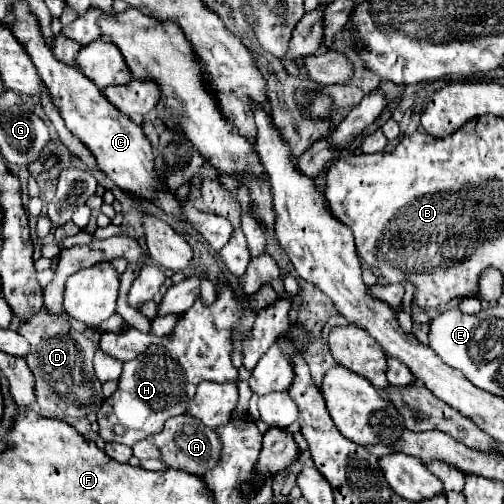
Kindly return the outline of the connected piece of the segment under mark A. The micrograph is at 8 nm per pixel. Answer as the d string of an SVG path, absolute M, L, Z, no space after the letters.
M188 412L166 420L162 432L150 436L148 442L156 444L162 450L162 460L170 468L186 470L194 476L202 476L206 470L214 468L218 458L220 458L220 448L222 448L222 444L218 440L218 434L212 428L204 426L200 420L194 420L194 416L190 416Z

